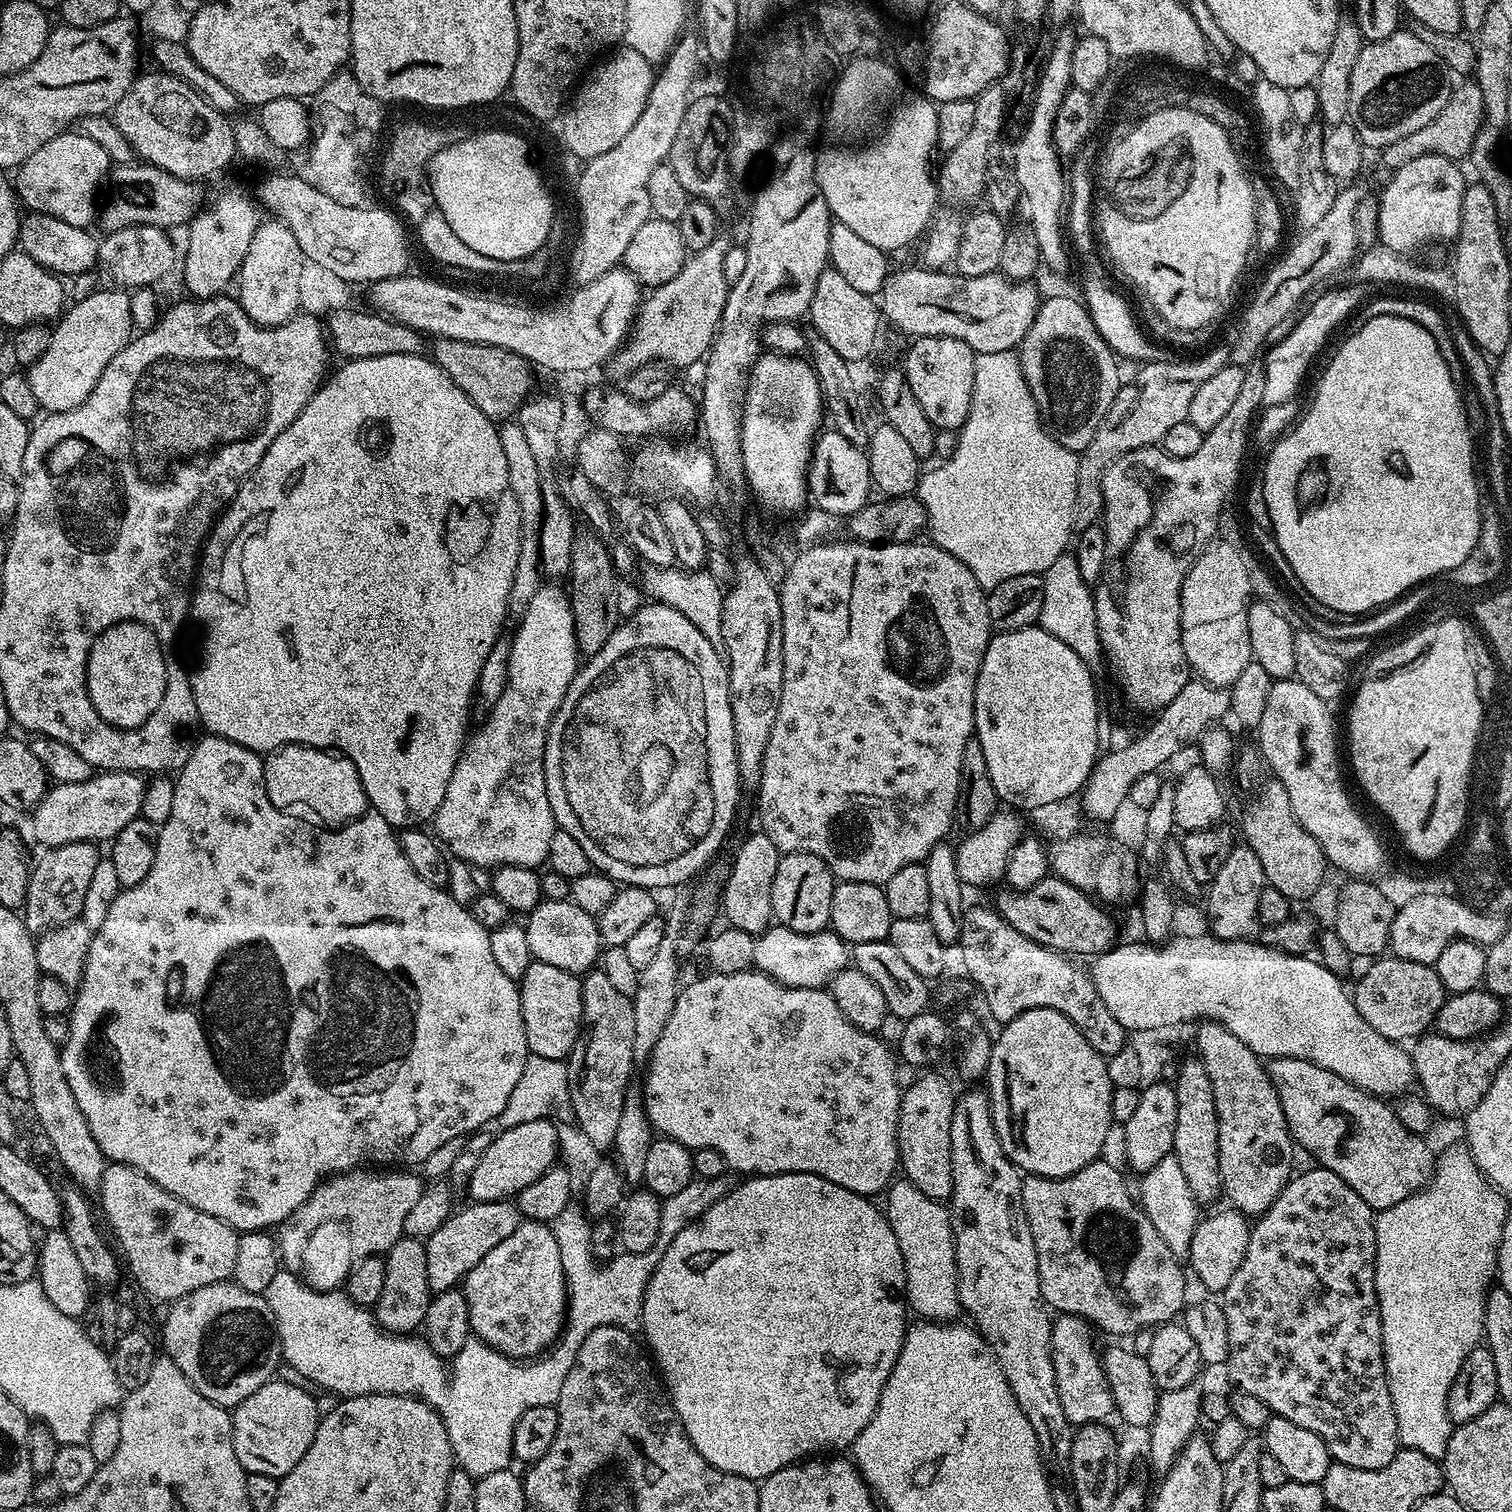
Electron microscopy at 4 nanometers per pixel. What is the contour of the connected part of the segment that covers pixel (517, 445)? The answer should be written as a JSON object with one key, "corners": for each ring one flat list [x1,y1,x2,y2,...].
{"corners":[[504,422,499,425,502,450,506,454,506,470,510,474,510,490,514,490,514,498,518,498,520,511,520,557,514,570,514,586,510,586,508,599,508,615,519,618,526,614,534,594,542,587,542,569,540,567,540,523,544,518,544,502,542,500,542,482,538,462,534,462,534,453,526,442,526,434,522,434,519,422]]}

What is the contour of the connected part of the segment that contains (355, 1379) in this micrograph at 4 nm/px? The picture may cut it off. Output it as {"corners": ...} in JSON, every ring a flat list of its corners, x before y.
{"corners":[[727,1175,719,1176,718,1178,706,1178,705,1180,693,1178,686,1186,682,1186,682,1190,678,1190,678,1194,670,1194,663,1197,660,1209,662,1210,662,1222,660,1223,660,1236,656,1239,656,1247,651,1248,648,1252,625,1252,621,1251,609,1260,607,1263,594,1262,591,1254,591,1230,592,1224,589,1217,586,1215,583,1207,579,1203,573,1202,568,1205,566,1210,562,1210,562,1214,558,1214,556,1220,551,1221,550,1227,554,1238,558,1242,558,1254,562,1254,562,1270,564,1271,564,1284,568,1288,568,1311,566,1313,566,1327,558,1341,558,1343,551,1349,550,1354,541,1354,535,1358,529,1359,527,1362,514,1360,510,1356,504,1356,498,1350,489,1348,482,1340,469,1338,462,1346,462,1350,457,1356,451,1357,450,1364,452,1369,449,1370,446,1365,445,1357,438,1355,432,1349,428,1341,416,1334,409,1334,406,1336,396,1336,392,1332,386,1332,379,1324,376,1323,375,1315,369,1309,363,1308,361,1304,356,1304,347,1294,340,1290,321,1290,312,1288,310,1285,304,1283,295,1273,281,1270,274,1274,273,1280,270,1281,270,1286,263,1292,263,1297,267,1300,270,1310,274,1314,274,1322,278,1330,278,1338,280,1339,280,1354,283,1363,287,1367,298,1370,298,1374,304,1376,305,1381,309,1385,317,1384,320,1388,325,1388,328,1392,333,1392,336,1398,347,1398,349,1396,414,1396,417,1400,422,1400,433,1408,436,1413,442,1418,442,1422,446,1426,446,1434,450,1438,450,1446,452,1447,452,1459,455,1467,459,1471,470,1474,473,1478,481,1478,486,1475,494,1474,495,1471,502,1471,507,1469,513,1463,514,1457,512,1454,512,1443,514,1442,514,1426,518,1422,518,1418,522,1418,522,1414,526,1414,526,1410,530,1410,534,1406,553,1406,556,1399,560,1396,562,1390,562,1382,564,1375,570,1370,570,1366,574,1366,574,1358,578,1354,578,1350,582,1346,582,1342,586,1338,586,1334,590,1334,590,1330,594,1330,603,1324,612,1324,615,1328,625,1328,626,1331,636,1334,641,1331,640,1319,642,1318,642,1302,646,1294,646,1286,650,1282,650,1278,654,1274,654,1270,660,1261,661,1250,676,1235,679,1234,690,1222,697,1220,700,1215,706,1211,714,1202,721,1200,728,1191,730,1191,729,1177]]}

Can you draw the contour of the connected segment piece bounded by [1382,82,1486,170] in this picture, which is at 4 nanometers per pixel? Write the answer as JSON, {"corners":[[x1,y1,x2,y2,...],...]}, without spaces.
{"corners":[[1474,82,1460,85,1457,83,1446,106,1442,106,1438,114,1434,114,1434,122,1422,126,1422,130,1414,130,1414,134,1406,134,1406,138,1398,138,1398,142,1383,149,1384,164,1388,170,1395,170,1419,156,1441,156,1447,160,1463,161,1463,156,1465,159,1472,155,1474,138,1485,115,1482,106,1482,90,1478,90]]}

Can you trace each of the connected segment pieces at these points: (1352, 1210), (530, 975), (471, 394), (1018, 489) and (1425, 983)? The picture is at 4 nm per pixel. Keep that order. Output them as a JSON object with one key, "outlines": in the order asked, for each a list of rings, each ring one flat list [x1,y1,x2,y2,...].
{"outlines":[[[1311,1166,1305,1172,1297,1171,1288,1184,1274,1198,1270,1210,1259,1217,1251,1225,1250,1242,1246,1246,1246,1258,1242,1258,1242,1266,1230,1278,1230,1286,1222,1294,1224,1313,1226,1314,1226,1330,1230,1330,1230,1350,1226,1361,1228,1376,1236,1383,1235,1387,1246,1394,1254,1394,1261,1402,1266,1402,1269,1413,1286,1418,1289,1422,1303,1426,1305,1430,1318,1434,1322,1442,1326,1442,1326,1450,1330,1450,1333,1461,1337,1464,1354,1466,1358,1470,1378,1470,1382,1466,1390,1466,1398,1449,1401,1447,1398,1438,1398,1422,1394,1418,1394,1402,1390,1398,1388,1375,1384,1365,1384,1339,1382,1338,1382,1322,1380,1307,1376,1293,1376,1218,1374,1209,1338,1174,1328,1168]],[[533,960,526,974,518,982,522,1022,526,1026,526,1042,529,1053,542,1058,567,1061,580,1037,582,1018,581,977,575,972,558,970,541,960]],[[437,339,433,344,436,345,432,352,430,348,431,359,467,394,470,402,474,402,474,406,478,406,478,410,494,422,515,417,533,391,533,369,518,354,502,350,502,346,442,339]],[[1015,351,999,352,998,354,976,353,976,369,974,370,974,394,970,402,970,414,966,422,958,429,956,449,954,454,946,461,937,463,937,468,932,468,923,473,920,483,916,485,915,495,922,502,928,515,927,531,932,532,931,539,942,550,954,554,958,562,962,562,978,578,978,582,986,590,998,586,998,582,1006,582,1006,578,1014,578,1018,574,1043,574,1058,557,1069,551,1068,539,1074,536,1072,527,1072,511,1074,498,1078,490,1078,466,1080,458,1066,446,1062,446,1048,431,1042,414,1030,394,1030,386,1022,372,1020,357]],[[1391,954,1373,959,1369,964,1372,965,1361,974,1356,989,1353,987,1350,992,1358,1014,1362,1014,1362,1018,1366,1018,1366,1022,1370,1022,1370,1026,1374,1026,1374,1030,1378,1030,1378,1034,1382,1034,1382,1038,1387,1040,1405,1042,1404,1040,1411,1041,1425,1035,1435,1025,1436,1016,1442,1010,1446,999,1442,978,1438,978,1435,967,1403,960]]]}

